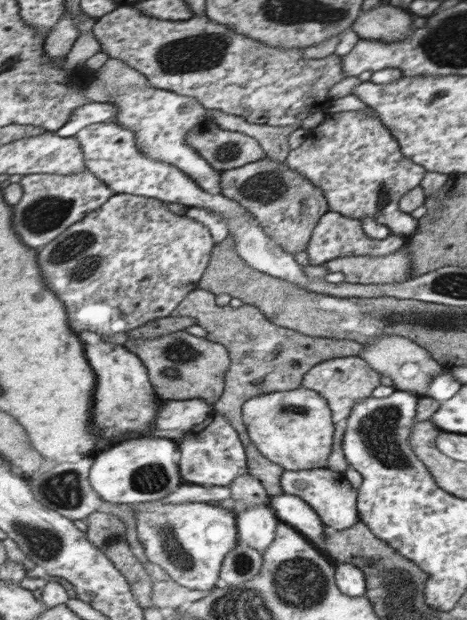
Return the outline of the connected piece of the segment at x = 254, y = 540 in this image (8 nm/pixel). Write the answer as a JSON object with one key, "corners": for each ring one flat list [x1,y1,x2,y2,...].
{"corners":[[267,504,250,507,237,514,237,517,239,541,263,554,273,542,276,527,280,524,275,512]]}

